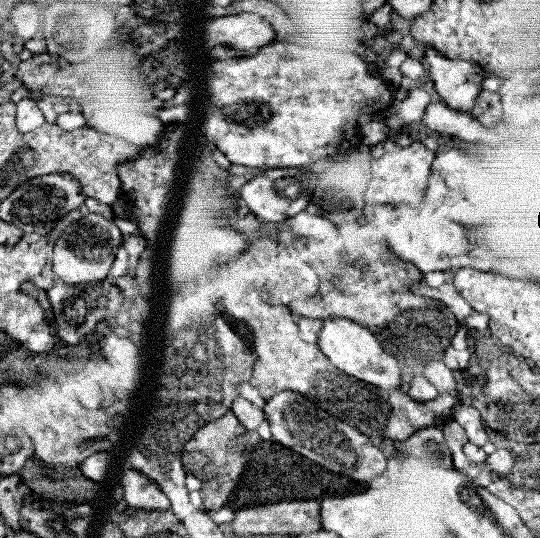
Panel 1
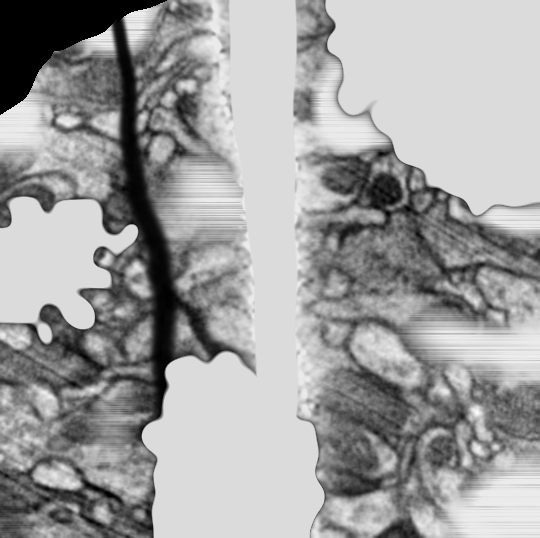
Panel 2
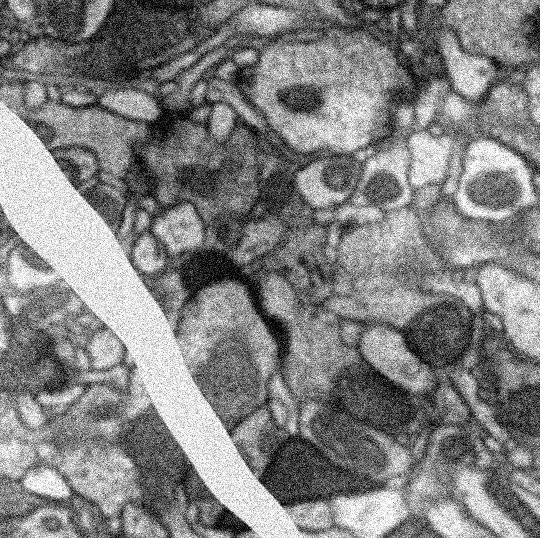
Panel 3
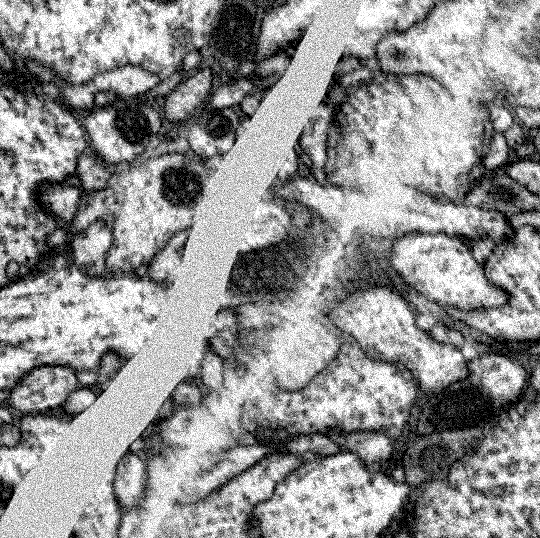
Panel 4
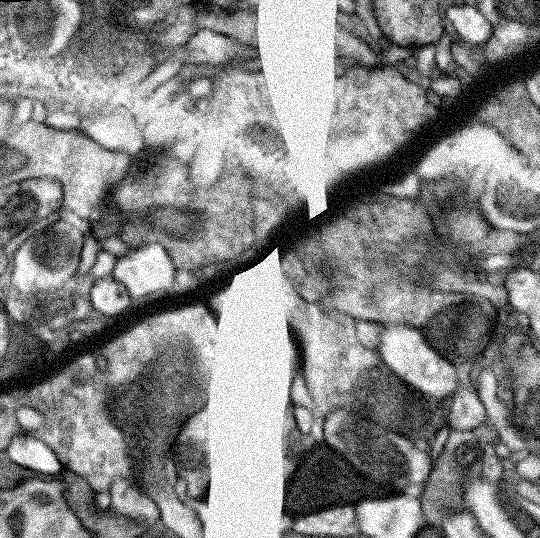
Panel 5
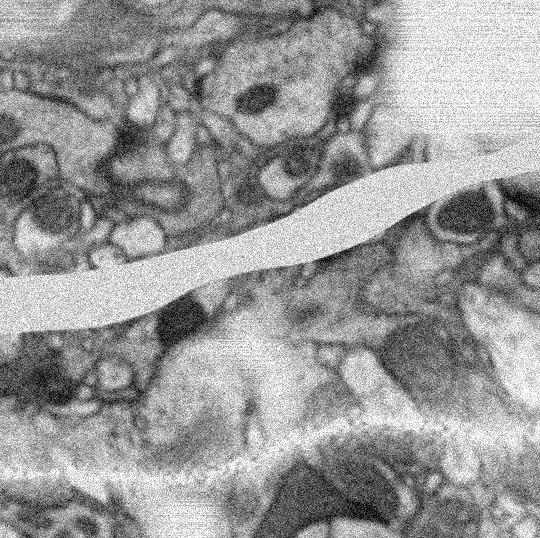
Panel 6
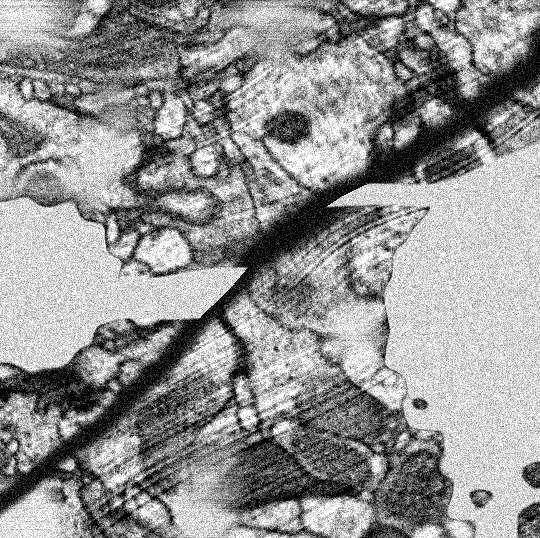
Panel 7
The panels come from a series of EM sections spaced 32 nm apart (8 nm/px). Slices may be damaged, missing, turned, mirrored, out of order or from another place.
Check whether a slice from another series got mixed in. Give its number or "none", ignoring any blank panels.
4

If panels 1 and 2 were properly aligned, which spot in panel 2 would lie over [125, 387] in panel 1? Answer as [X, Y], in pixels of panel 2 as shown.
[85, 395]

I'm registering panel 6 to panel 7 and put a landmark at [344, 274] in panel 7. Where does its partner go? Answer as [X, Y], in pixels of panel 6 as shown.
[352, 299]

